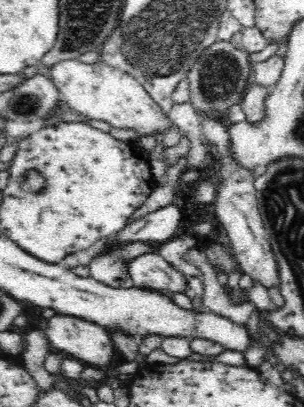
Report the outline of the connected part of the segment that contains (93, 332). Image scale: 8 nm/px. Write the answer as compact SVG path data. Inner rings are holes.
M68 314L52 316L46 336L55 351L71 358L76 356L96 367L105 367L116 349L105 328L96 322Z

